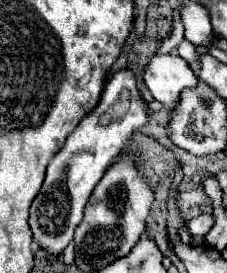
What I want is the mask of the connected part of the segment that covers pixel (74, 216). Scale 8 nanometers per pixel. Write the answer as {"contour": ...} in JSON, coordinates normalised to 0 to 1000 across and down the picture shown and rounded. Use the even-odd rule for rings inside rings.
{"contour":[[[542,245],[471,297],[427,399],[410,399],[339,458],[339,473],[295,502],[278,546],[225,582],[207,612],[198,670],[137,751],[128,824],[145,846],[145,875],[216,934],[269,934],[278,912],[304,897],[304,883],[322,875],[330,832],[366,802],[366,766],[419,678],[445,663],[480,604],[524,575],[524,560],[542,553],[577,495],[612,480],[621,465],[639,465],[648,443],[656,443],[648,377],[621,363],[621,341],[604,319],[604,267],[577,245]],[[471,414],[489,414],[515,436],[471,451],[463,443]]]}

